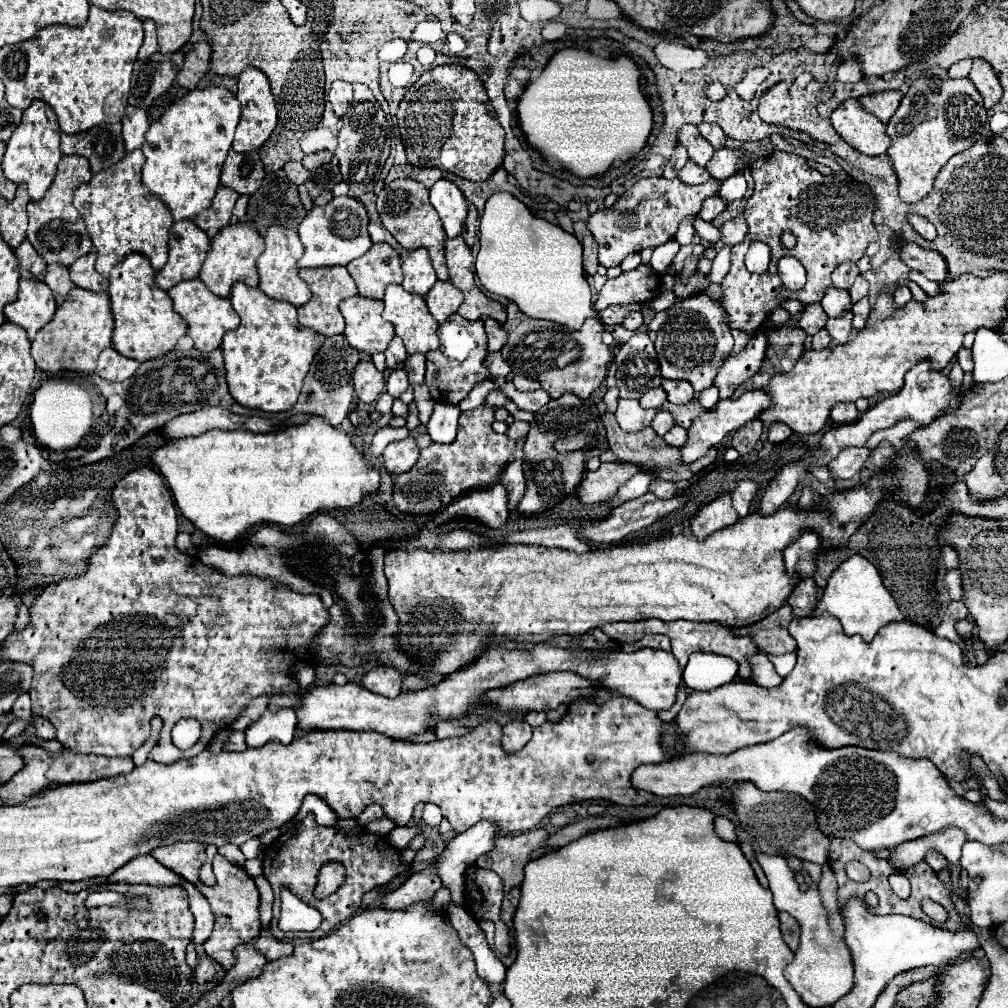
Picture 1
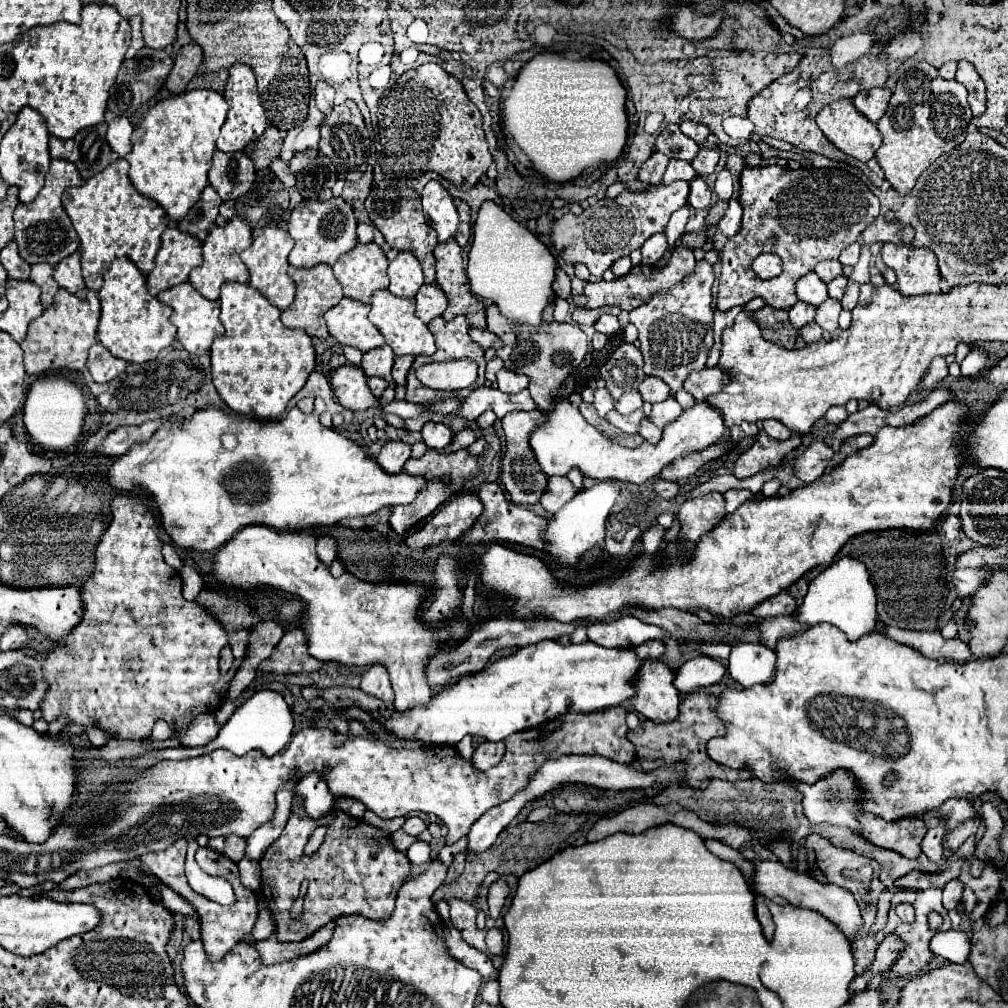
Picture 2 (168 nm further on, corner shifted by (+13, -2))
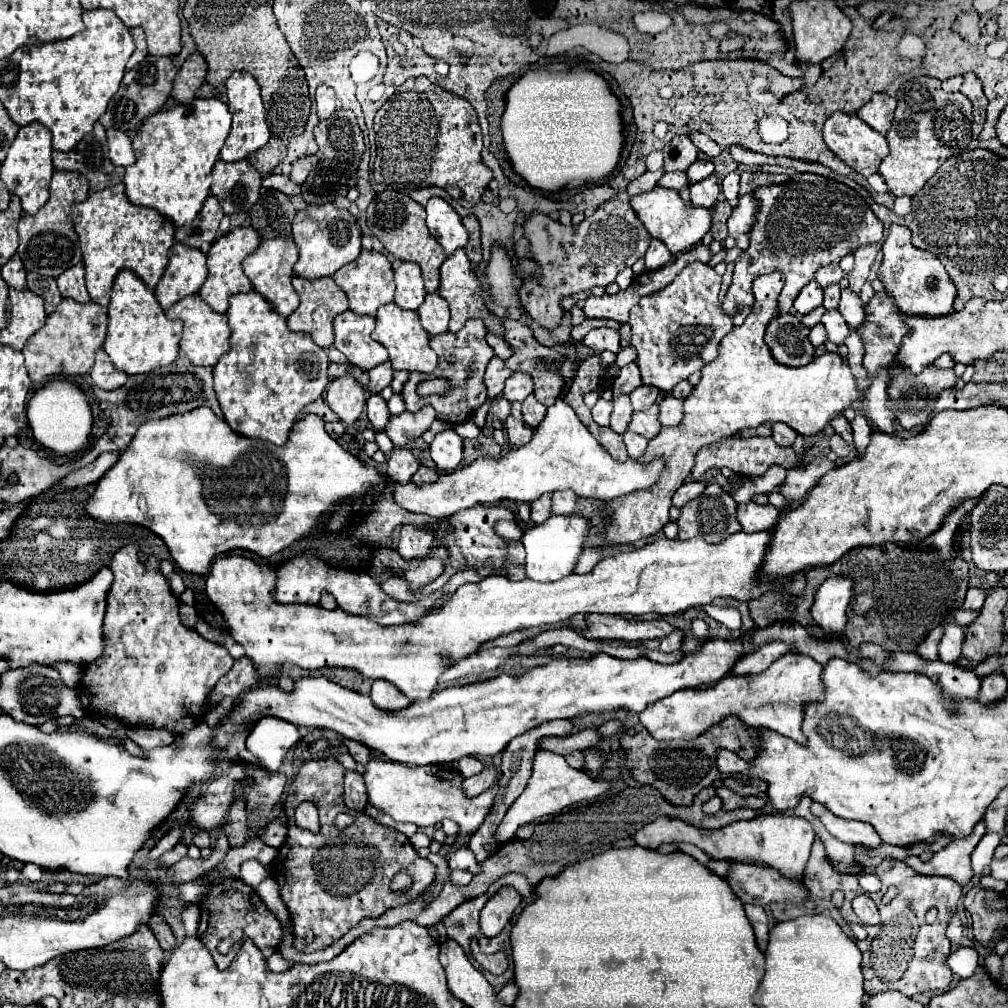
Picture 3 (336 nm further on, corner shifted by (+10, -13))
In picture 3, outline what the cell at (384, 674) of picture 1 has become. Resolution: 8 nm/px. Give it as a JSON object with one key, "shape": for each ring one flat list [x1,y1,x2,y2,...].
{"shape":[[376,680,370,692,370,698,374,704,382,710,402,710,410,706,410,698,404,698,404,694,386,680]]}

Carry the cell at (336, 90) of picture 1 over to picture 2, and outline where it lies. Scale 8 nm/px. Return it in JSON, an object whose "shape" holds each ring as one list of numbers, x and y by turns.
{"shape":[[323,81,317,83,317,87,315,87,315,101,317,101,319,111,323,111,323,113,331,111,331,107,335,105,335,89,331,85,323,83]]}

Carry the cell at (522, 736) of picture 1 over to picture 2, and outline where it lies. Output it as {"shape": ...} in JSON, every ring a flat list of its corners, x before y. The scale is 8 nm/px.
{"shape":[[483,741,475,753,473,753,473,759,471,763,479,769,479,771,487,771,491,767,495,767,505,755,505,741,499,741,499,743,491,743,491,741]]}

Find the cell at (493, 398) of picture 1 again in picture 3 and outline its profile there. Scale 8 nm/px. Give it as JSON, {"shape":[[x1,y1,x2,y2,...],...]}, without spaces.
{"shape":[[424,406,420,412,414,412,414,414,402,412,398,416,390,416,390,422,384,430,394,442,394,446,402,448,408,444,408,440,420,438,430,428,434,418,436,418,436,412,430,410,430,406]]}

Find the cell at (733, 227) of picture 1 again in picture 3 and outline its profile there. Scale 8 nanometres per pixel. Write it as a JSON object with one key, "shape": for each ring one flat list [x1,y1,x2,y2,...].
{"shape":[[754,192,740,196,740,202,732,208,732,214,728,218,728,234,736,240,736,246,740,250,748,248,750,230,754,226,756,214,758,214,758,200,754,198]]}

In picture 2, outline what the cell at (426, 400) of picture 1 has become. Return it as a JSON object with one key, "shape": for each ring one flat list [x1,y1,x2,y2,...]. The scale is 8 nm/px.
{"shape":[[381,345,381,347,373,349,373,351,363,353,361,367,363,367,367,377,373,377,373,375,383,377,383,379,387,379,388,383,396,385,391,376,393,367,393,351,391,351,391,347]]}

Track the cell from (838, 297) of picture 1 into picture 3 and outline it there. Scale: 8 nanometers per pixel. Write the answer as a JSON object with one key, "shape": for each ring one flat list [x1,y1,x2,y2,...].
{"shape":[[812,280,812,282,808,282,808,284,800,290,798,298,794,300,794,310,804,316,804,314,808,314,810,310,818,308,818,306,822,304,822,298,824,298,822,288,818,286,816,280]]}

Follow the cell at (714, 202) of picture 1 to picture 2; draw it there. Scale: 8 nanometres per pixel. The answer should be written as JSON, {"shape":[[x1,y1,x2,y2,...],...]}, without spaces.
{"shape":[[695,177,691,181,691,193,689,193,689,205,695,209,695,211,701,211,701,209,707,209,711,205,711,189,707,187,707,183,701,179,701,177]]}

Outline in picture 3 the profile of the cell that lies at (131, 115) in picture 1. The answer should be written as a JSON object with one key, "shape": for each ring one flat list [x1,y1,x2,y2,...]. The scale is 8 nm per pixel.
{"shape":[[110,128,108,130,108,148,110,148,112,164,116,164,116,166,134,164,136,158,134,158,134,152,132,152,132,142,124,132]]}

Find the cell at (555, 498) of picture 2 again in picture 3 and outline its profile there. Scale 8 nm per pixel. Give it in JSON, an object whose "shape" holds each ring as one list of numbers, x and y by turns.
{"shape":[[544,494,542,498,536,498,530,504,530,518,534,524,542,524,546,518,550,518,550,500,552,500,552,496]]}

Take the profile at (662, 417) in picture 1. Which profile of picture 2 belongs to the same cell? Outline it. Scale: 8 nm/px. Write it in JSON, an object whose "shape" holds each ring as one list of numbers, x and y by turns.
{"shape":[[671,395,671,399,665,399,665,401,653,405,651,415,649,415,649,421,653,425,657,425,659,429,665,429,669,423,673,423,681,415,681,411,683,409,679,407,679,403,675,401,675,397]]}

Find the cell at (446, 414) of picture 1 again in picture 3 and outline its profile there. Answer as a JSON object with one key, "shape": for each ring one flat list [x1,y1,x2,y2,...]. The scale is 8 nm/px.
{"shape":[[446,428,436,434,434,442,430,444,430,454,440,472,452,472,458,468,462,460,462,438,456,434,454,428]]}

